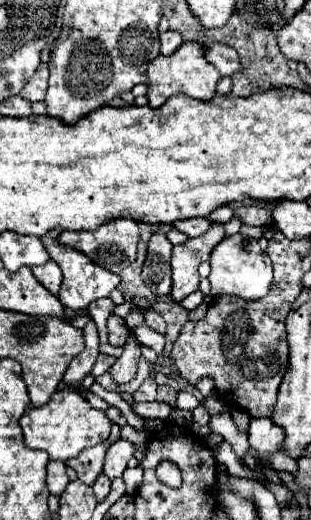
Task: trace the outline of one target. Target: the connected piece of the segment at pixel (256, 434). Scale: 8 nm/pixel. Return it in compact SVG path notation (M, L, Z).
M252 418L248 434L250 434L250 446L262 456L264 462L270 454L280 452L284 430L276 426L270 418Z

